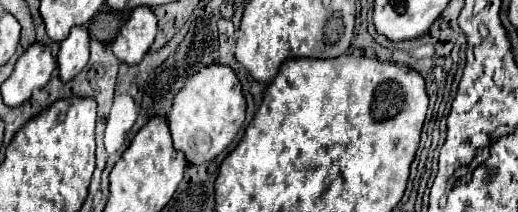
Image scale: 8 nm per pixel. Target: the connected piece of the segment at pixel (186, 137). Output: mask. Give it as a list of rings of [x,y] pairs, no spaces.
[[[208,65],[186,81],[178,97],[174,97],[172,111],[168,115],[170,135],[174,147],[182,151],[188,163],[202,165],[220,155],[236,137],[246,119],[246,101],[242,95],[242,83],[234,69],[226,65]]]

